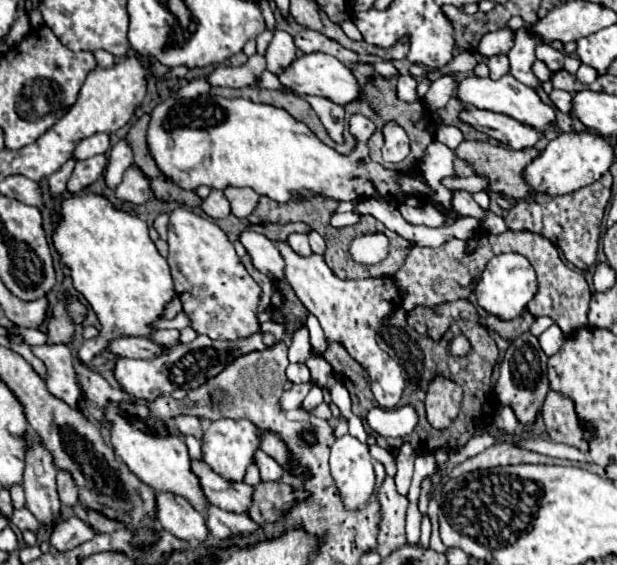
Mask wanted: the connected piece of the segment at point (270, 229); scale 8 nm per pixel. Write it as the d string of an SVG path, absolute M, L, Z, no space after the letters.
M297 222L297 224L285 224L285 226L251 226L251 228L257 230L257 232L261 232L263 236L267 236L273 242L287 240L287 236L293 234L293 232L299 232L299 234L309 234L311 232L311 228L305 226L305 224L301 224L301 222Z

